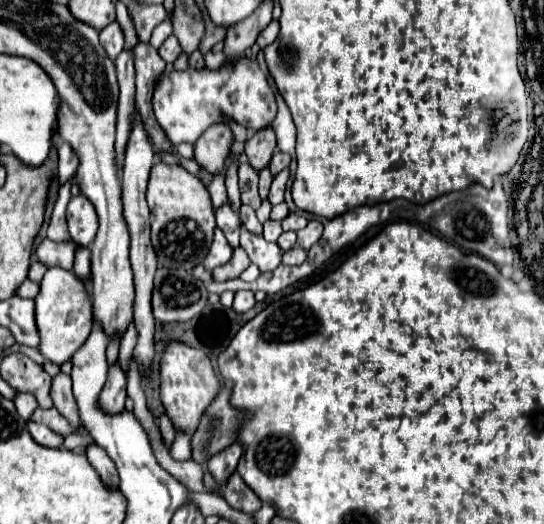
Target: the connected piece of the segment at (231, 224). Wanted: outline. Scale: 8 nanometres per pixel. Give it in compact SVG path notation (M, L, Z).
M228 203L222 205L216 211L216 225L224 231L226 241L230 243L230 247L236 247L238 245L238 237L240 237L240 219L238 219L238 215L232 213Z

